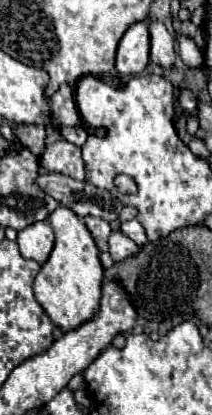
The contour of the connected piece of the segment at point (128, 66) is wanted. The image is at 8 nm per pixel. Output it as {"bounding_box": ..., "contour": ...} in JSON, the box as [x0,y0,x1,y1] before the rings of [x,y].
{"bounding_box":[116,20,150,74],"contour":[[[148,20],[136,22],[124,34],[118,44],[116,54],[116,70],[120,74],[142,74],[150,60],[150,34],[148,34]]]}

